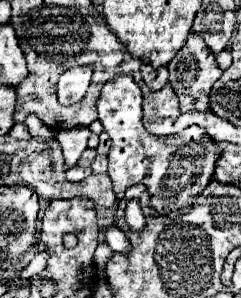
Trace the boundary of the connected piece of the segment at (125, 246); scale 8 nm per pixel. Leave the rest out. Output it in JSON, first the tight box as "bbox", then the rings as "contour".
{"bbox":[102,226,132,254],"contour":[[[108,226],[108,228],[102,232],[102,236],[106,238],[108,246],[110,246],[114,252],[118,252],[118,254],[128,254],[128,252],[132,250],[130,240],[126,238],[126,234],[124,234],[120,228],[116,228],[116,226]]]}

